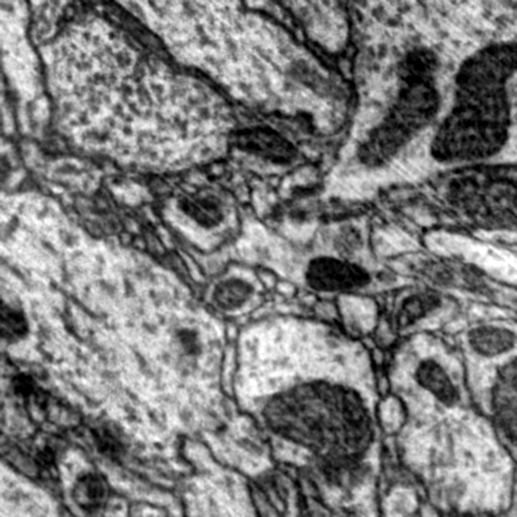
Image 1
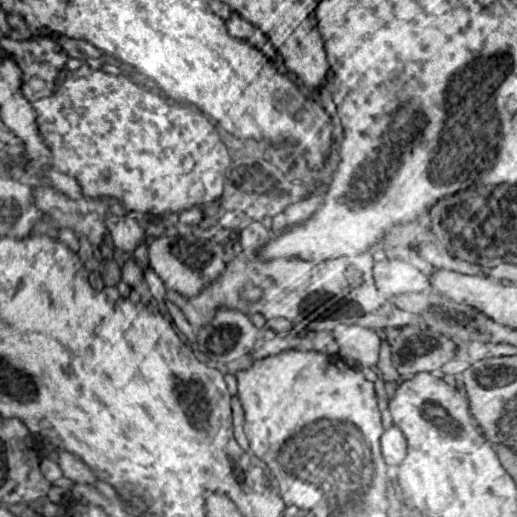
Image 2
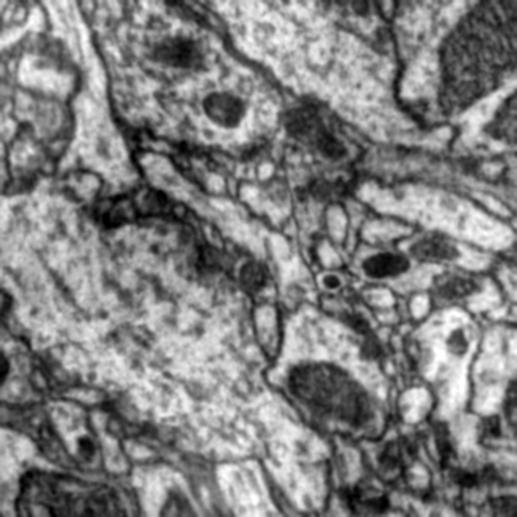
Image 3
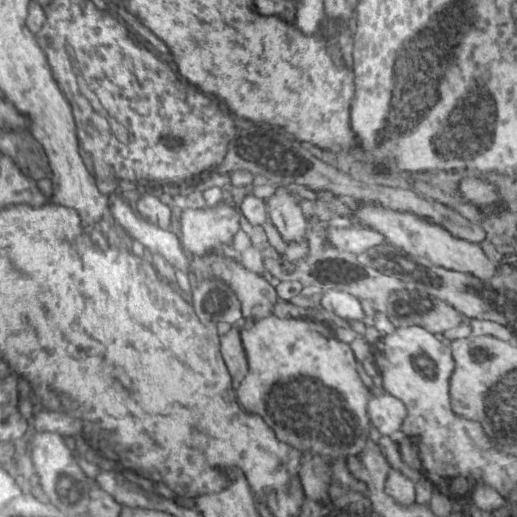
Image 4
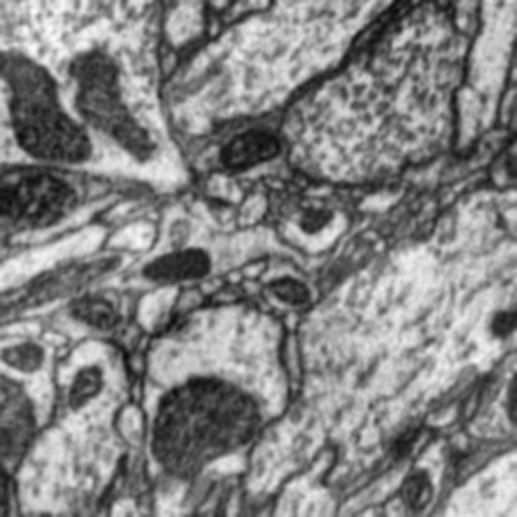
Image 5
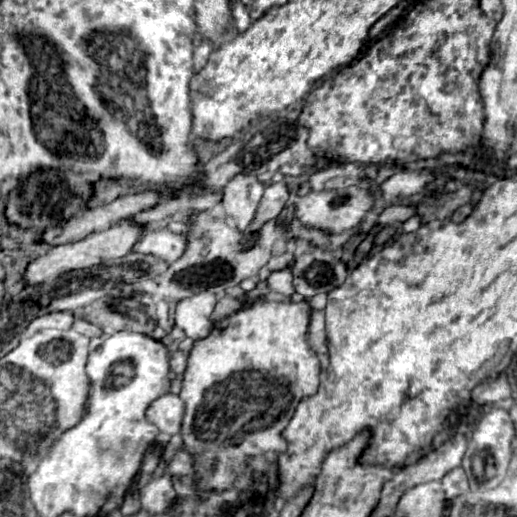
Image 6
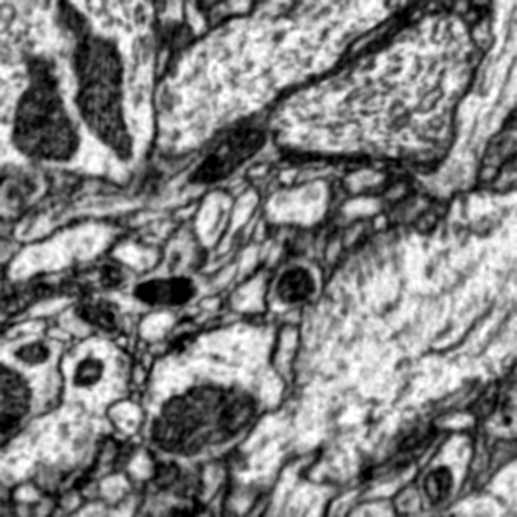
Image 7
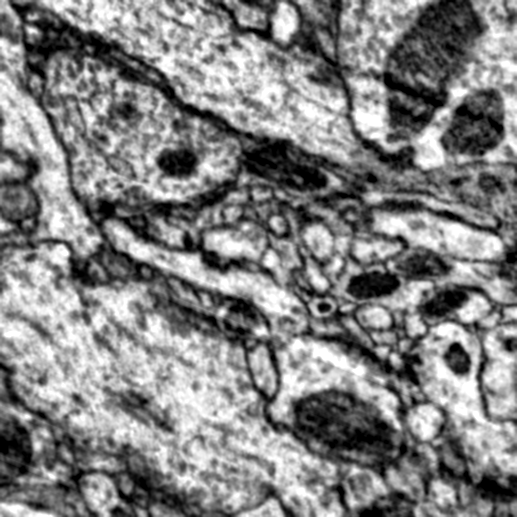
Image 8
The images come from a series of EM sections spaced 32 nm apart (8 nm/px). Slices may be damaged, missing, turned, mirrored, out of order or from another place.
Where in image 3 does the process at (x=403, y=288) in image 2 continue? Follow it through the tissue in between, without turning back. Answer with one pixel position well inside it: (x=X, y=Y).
(x=377, y=231)

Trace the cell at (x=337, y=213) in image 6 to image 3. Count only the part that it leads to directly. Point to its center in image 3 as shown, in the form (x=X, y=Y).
(x=276, y=203)

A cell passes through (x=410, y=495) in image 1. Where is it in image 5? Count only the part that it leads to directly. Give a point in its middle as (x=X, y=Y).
(x=124, y=514)

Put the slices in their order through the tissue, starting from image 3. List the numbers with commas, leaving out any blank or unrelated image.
3, 8, 4, 7, 6, 5, 1, 2

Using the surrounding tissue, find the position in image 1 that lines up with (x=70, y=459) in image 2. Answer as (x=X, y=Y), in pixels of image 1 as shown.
(x=56, y=402)

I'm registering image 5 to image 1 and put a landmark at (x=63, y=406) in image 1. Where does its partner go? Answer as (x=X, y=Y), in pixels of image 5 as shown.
(x=443, y=406)

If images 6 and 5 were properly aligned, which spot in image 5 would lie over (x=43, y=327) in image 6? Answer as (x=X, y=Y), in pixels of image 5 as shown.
(x=11, y=335)

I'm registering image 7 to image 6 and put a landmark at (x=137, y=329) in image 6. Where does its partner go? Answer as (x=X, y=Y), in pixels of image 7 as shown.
(x=104, y=338)

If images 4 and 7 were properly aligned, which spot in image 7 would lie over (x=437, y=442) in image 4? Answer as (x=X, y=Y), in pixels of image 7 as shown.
(x=75, y=437)

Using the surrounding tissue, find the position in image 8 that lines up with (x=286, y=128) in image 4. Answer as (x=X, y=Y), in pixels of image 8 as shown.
(x=290, y=142)

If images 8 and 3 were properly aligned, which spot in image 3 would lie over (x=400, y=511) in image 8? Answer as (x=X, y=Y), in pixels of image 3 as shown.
(x=376, y=494)

